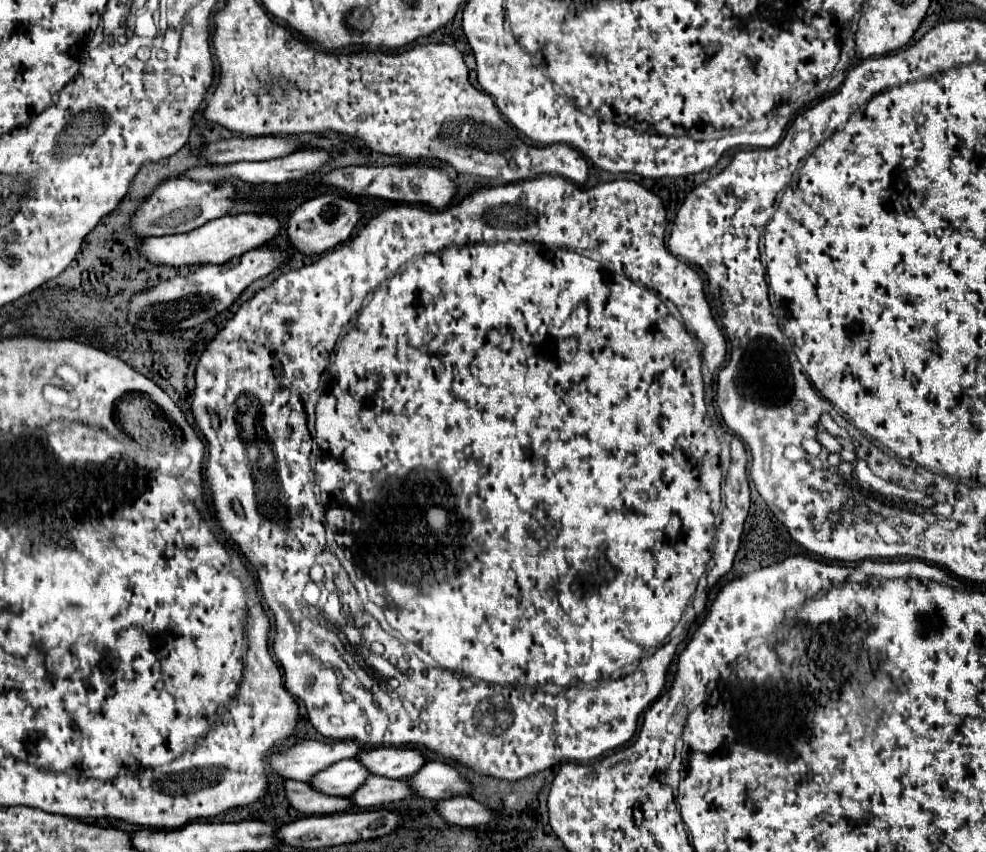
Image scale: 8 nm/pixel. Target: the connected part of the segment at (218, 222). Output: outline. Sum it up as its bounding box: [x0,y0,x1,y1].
[138,215,280,267]

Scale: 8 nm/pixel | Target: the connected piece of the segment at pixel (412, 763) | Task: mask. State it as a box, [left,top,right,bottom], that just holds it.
[356,747,426,779]

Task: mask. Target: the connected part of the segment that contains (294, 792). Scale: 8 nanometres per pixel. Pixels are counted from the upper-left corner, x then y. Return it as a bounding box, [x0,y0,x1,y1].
[284,779,352,815]

